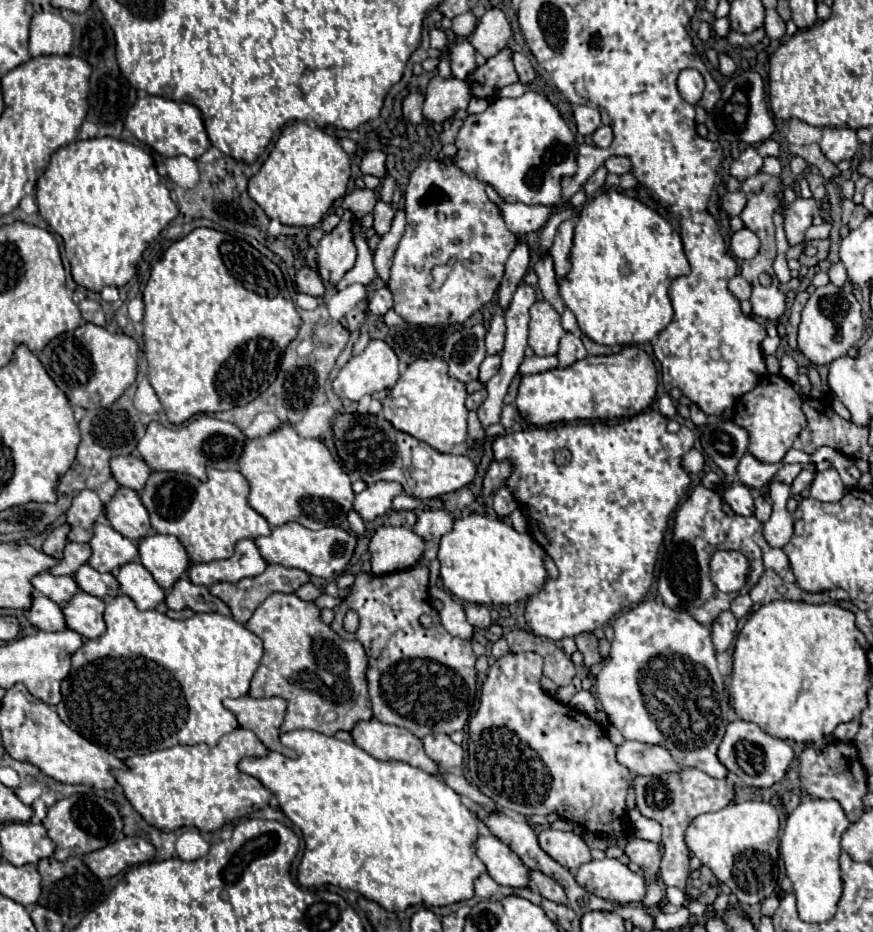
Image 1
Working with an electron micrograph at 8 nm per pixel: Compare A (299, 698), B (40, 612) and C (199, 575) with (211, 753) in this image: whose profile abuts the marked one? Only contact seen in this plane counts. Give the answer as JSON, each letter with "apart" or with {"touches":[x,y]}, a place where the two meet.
{"A":"apart","B":"apart","C":"apart"}

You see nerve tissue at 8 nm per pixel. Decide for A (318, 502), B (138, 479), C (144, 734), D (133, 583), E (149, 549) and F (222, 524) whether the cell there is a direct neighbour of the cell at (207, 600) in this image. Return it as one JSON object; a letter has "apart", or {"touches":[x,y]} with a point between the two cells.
{"A":"apart","B":"apart","C":{"touches":[213,611]},"D":{"touches":[164,599]},"E":{"touches":[175,582]},"F":"apart"}

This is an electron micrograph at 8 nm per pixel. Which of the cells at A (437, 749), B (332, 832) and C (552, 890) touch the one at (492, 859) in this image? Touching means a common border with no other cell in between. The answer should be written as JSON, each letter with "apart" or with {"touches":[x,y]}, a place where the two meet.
{"A":"apart","B":{"touches":[477,855]},"C":{"touches":[528,877]}}

